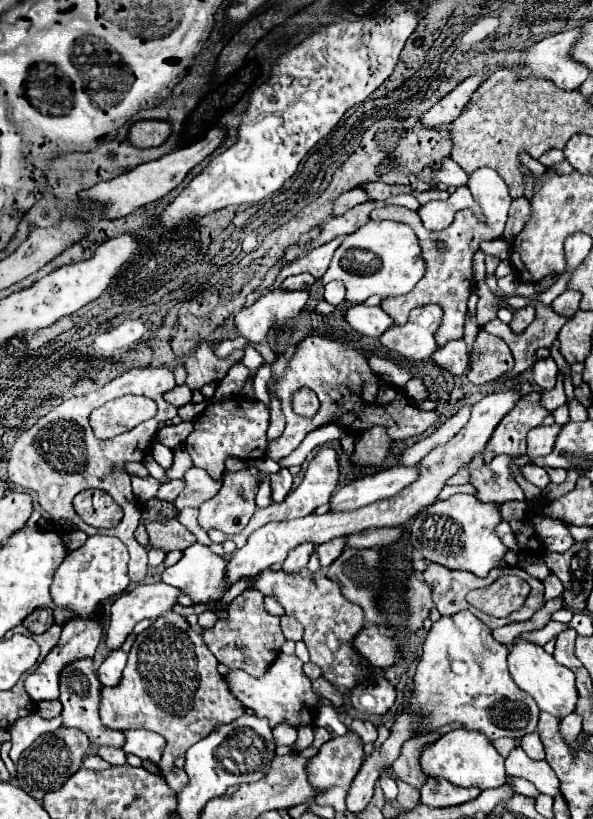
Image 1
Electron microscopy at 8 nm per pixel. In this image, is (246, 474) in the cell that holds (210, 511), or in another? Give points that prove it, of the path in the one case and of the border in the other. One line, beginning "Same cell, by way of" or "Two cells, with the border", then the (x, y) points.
Same cell, by way of (210, 508)

